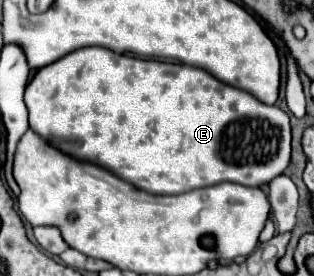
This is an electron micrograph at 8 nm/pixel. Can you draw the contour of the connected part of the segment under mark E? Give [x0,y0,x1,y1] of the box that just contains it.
[25,46,291,194]

